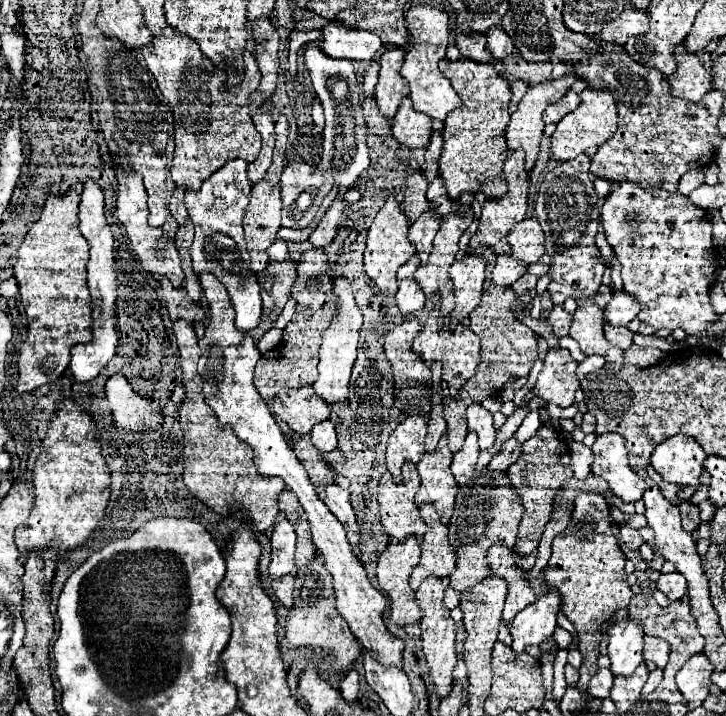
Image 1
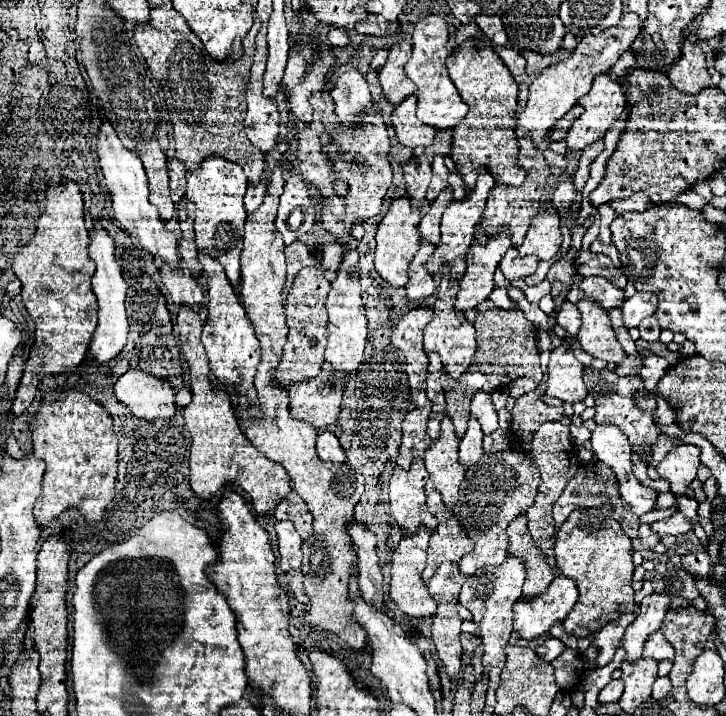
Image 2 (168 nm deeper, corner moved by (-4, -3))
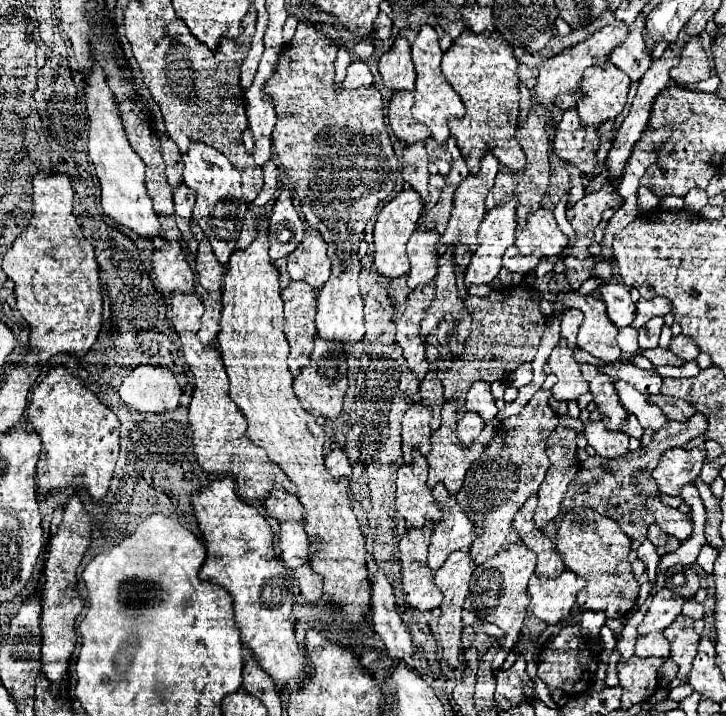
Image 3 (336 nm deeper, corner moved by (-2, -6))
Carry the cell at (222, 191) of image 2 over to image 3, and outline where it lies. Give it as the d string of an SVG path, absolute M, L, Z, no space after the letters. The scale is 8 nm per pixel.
M195 141L189 147L189 151L183 155L183 163L185 163L183 183L197 193L197 203L193 209L193 223L197 223L203 229L205 237L209 239L213 247L217 261L227 267L229 257L235 251L237 237L241 235L243 211L247 207L241 195L241 173L227 161L223 153L207 147L205 143L195 143Z

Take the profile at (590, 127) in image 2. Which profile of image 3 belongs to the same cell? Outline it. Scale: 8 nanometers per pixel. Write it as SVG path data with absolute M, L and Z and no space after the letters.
M611 63L585 69L581 81L583 97L577 101L581 125L601 125L615 119L627 103L629 83L629 77Z

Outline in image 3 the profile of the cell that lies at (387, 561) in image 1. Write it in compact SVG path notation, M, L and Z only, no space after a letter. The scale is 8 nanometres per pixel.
M427 523L421 529L409 529L401 541L401 581L405 603L417 611L437 609L443 601L443 595L433 583L433 573L427 567L427 547L433 531L433 523Z

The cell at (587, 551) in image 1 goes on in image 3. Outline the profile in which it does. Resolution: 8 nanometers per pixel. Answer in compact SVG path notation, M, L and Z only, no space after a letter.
M577 507L567 511L557 529L557 551L565 567L587 581L585 587L577 593L577 605L581 609L621 613L623 617L635 607L639 583L633 579L631 563L627 561L631 539L619 529L613 519L599 515L593 509Z

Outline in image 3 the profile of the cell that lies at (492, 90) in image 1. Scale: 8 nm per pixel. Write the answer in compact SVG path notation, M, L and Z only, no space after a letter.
M465 31L443 53L441 71L467 109L465 117L449 121L449 129L451 135L457 139L457 147L467 161L471 175L477 173L481 159L491 151L491 147L493 155L503 167L511 171L519 171L525 167L525 155L515 139L519 115L517 65L519 63L513 57L513 47L509 47L497 31L489 37L485 37L483 33Z

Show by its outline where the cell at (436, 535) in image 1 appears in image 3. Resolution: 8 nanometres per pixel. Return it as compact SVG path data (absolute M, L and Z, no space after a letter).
M437 483L433 487L433 497L443 511L443 519L435 525L429 545L429 559L427 565L431 571L437 571L447 555L453 551L469 549L471 543L479 537L479 527L467 517L467 513L457 505L455 497L447 493L443 483Z

